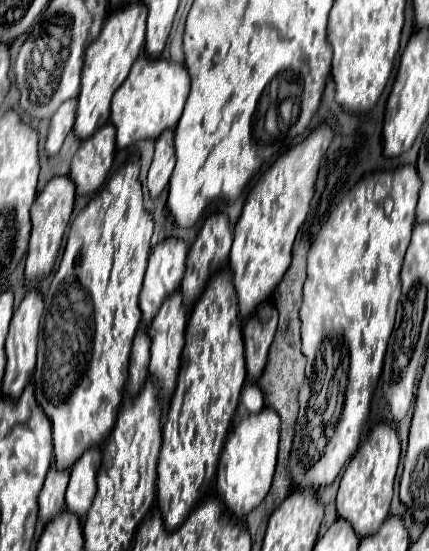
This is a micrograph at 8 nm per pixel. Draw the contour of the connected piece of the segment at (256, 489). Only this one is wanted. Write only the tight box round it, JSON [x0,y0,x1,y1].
[217,407,279,517]

